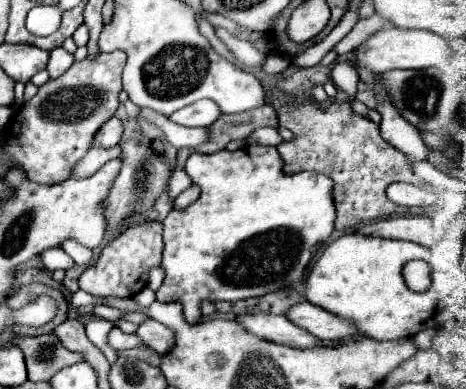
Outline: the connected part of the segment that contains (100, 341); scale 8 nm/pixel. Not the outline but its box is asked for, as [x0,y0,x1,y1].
[86,318,118,364]

